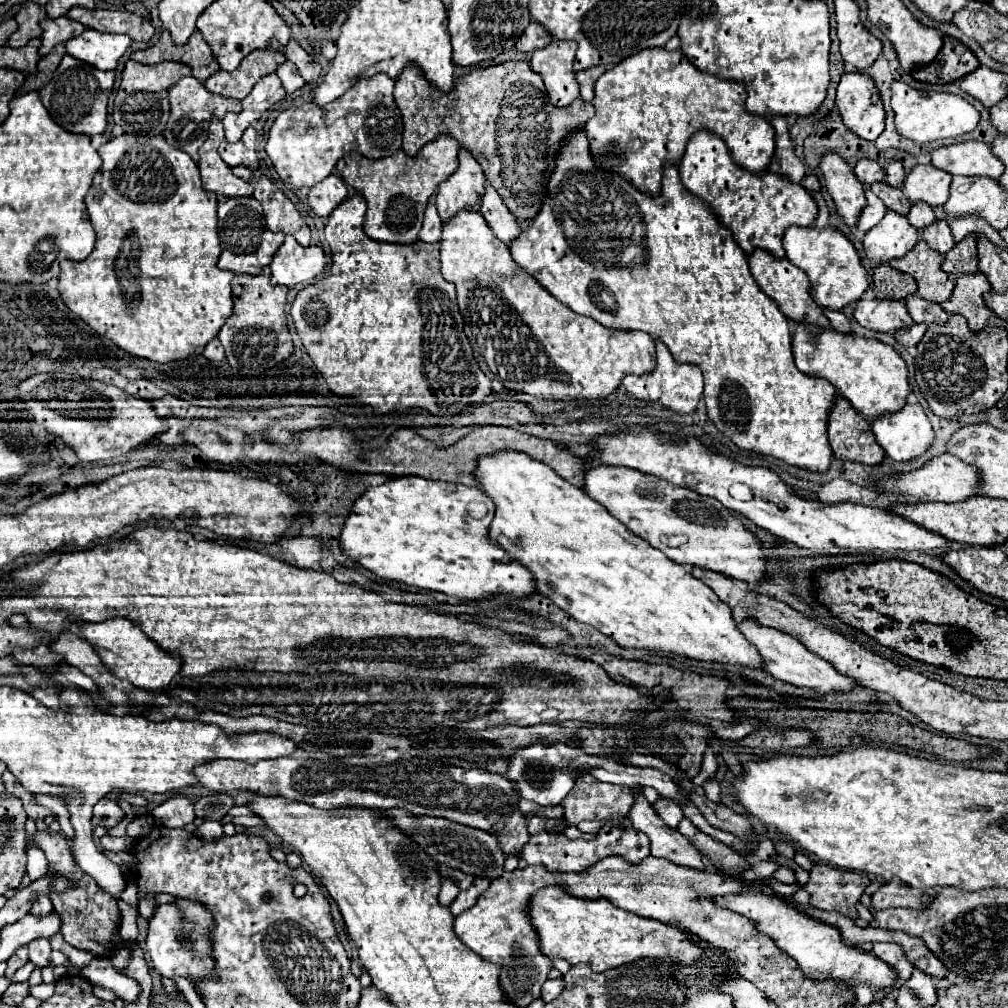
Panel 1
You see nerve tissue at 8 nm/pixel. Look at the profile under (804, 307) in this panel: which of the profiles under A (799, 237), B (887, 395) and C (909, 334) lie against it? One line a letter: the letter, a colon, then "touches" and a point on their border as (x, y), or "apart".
A: touches (807, 281)
B: touches (802, 322)
C: apart

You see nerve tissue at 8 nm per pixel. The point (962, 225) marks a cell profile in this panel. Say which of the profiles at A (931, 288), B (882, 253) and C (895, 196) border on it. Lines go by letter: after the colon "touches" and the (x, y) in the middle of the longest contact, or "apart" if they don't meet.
A: apart
B: apart
C: apart

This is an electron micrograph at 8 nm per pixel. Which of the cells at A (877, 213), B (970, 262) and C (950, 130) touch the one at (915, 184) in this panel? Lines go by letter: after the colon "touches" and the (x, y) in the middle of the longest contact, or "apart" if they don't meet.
A: apart
B: apart
C: apart

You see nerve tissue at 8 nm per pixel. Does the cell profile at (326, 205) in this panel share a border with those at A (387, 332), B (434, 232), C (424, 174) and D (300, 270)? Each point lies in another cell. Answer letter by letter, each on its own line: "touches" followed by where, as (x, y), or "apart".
A: touches (336, 206)
B: apart
C: touches (340, 176)
D: apart

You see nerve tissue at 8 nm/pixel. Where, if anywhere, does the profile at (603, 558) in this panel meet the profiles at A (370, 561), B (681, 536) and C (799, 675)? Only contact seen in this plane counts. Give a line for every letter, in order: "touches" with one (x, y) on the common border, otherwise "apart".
A: touches (501, 546)
B: touches (633, 532)
C: touches (751, 644)

